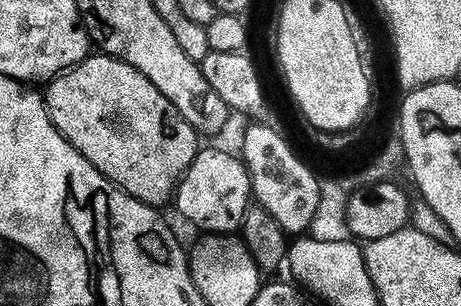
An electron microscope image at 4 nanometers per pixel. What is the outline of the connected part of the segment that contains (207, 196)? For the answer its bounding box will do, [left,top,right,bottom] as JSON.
[174,147,250,234]

